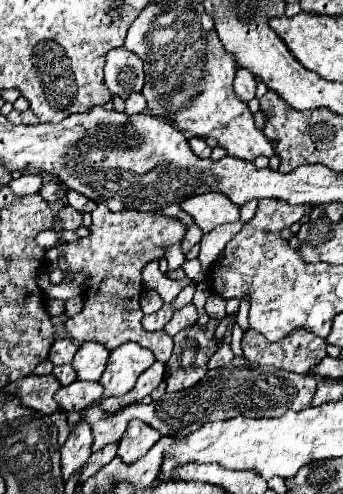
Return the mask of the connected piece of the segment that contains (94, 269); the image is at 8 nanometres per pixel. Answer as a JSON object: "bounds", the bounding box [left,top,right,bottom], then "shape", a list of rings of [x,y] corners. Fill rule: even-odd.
{"bounds":[37,204,187,412],"shape":[[[99,204],[97,210],[91,212],[91,218],[93,222],[89,226],[87,238],[79,238],[75,242],[61,242],[55,230],[43,230],[41,234],[37,234],[37,244],[43,250],[49,250],[49,248],[59,250],[59,254],[63,256],[67,264],[67,272],[83,274],[87,278],[85,294],[81,294],[83,310],[65,322],[65,330],[73,340],[79,340],[79,342],[95,340],[95,342],[101,342],[107,350],[117,348],[121,342],[133,340],[141,346],[147,346],[159,360],[149,370],[145,370],[143,376],[137,378],[137,384],[131,392],[123,396],[111,396],[111,398],[101,400],[99,406],[105,412],[117,412],[119,408],[141,402],[165,378],[163,362],[167,362],[171,356],[173,340],[163,330],[145,332],[141,326],[141,320],[145,316],[139,306],[139,298],[145,288],[141,280],[141,270],[147,262],[159,260],[169,246],[181,244],[187,232],[187,226],[179,222],[177,218],[163,216],[159,212],[139,212],[139,210],[111,212],[105,204]]]}

